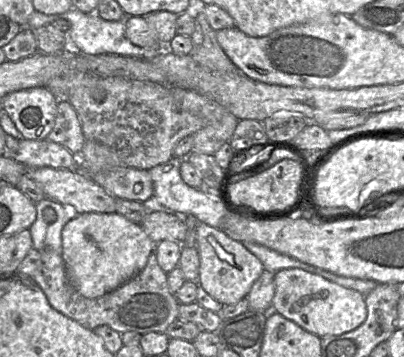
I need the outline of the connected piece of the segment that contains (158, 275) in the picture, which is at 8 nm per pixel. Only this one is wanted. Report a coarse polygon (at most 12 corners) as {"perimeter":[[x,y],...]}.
{"perimeter":[[49,247],[32,275],[50,305],[83,327],[164,332],[179,301],[152,253],[98,298],[71,284]]}

